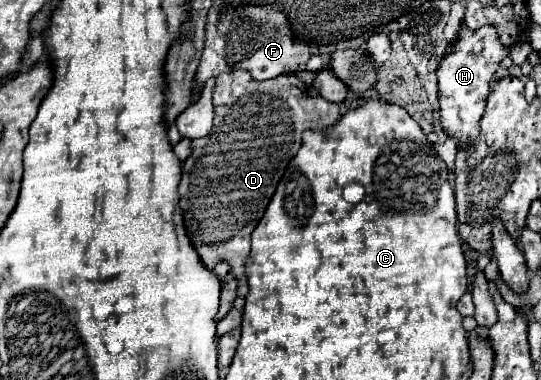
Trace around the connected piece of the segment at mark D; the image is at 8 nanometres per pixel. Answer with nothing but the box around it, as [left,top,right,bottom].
[179,70,337,298]

